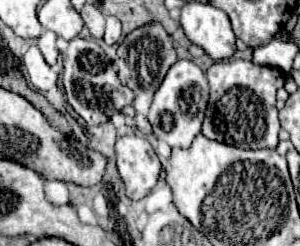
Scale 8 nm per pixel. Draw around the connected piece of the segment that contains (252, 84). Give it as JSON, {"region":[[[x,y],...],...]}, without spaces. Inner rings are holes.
{"region":[[[224,59],[216,61],[206,75],[210,81],[210,101],[202,123],[202,135],[240,149],[274,149],[280,131],[276,91],[284,85],[284,73],[272,67],[258,67],[252,61]]]}

